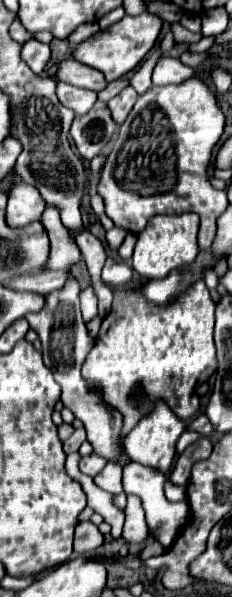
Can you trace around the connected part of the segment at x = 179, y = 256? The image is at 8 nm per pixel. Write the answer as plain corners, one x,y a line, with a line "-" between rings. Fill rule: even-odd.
193,212
151,218
147,228
137,236
133,252
133,270
143,280
153,280
153,278
167,278
167,274
171,274
173,270
183,270
191,266
191,262
199,254
197,232
199,232
199,216

